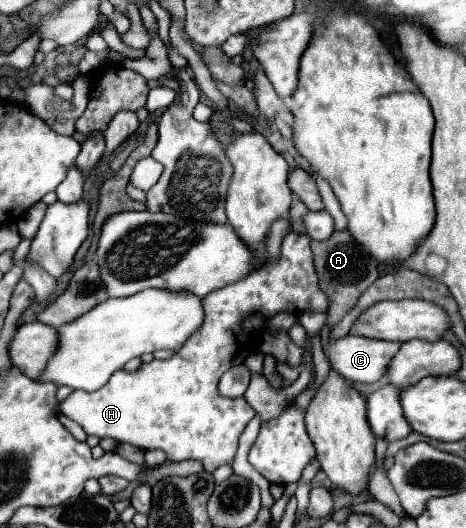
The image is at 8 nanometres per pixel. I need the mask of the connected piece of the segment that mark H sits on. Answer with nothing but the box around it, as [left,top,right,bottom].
[60,231,328,471]

